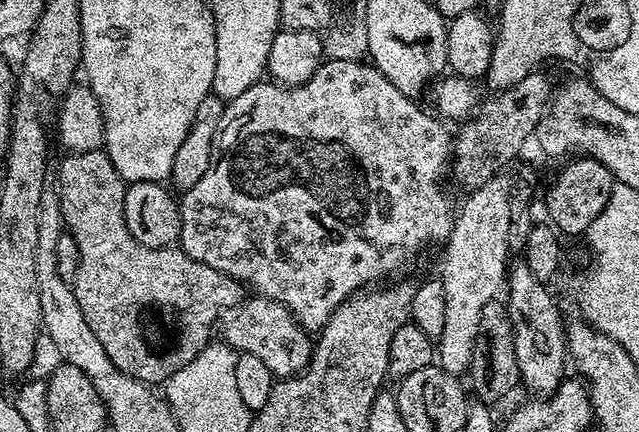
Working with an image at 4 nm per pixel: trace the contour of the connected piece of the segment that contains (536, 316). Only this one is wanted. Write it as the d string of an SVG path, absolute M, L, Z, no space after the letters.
M515 261L510 264L505 276L505 302L513 325L513 349L517 357L519 381L524 388L527 386L531 390L530 394L535 397L546 397L558 391L560 383L565 378L563 370L569 367L565 327L562 322L559 324L559 307L555 304L549 288L551 287L546 282L538 280L533 275L532 270L525 262Z

